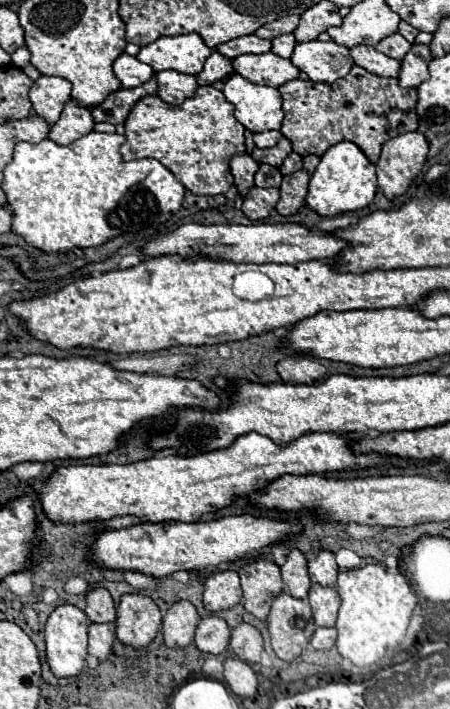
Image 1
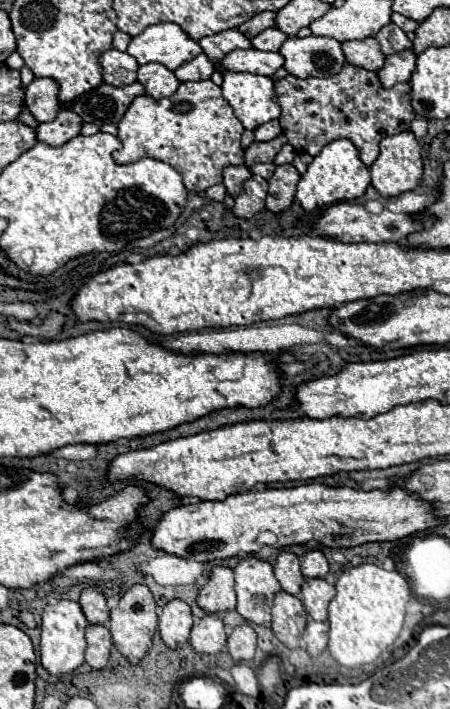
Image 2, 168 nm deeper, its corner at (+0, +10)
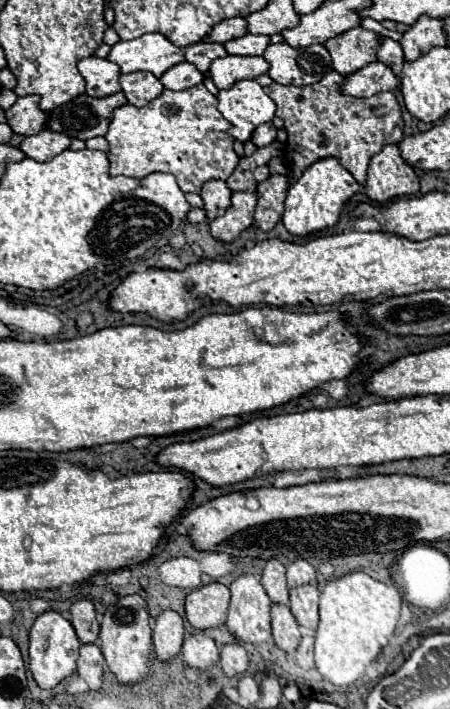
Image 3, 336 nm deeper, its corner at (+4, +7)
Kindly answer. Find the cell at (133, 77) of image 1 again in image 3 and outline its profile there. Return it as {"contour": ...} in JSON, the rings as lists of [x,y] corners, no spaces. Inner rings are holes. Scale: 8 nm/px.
{"contour":[[[90,56],[78,62],[78,70],[86,80],[86,94],[102,98],[120,92],[120,68],[108,58]]]}

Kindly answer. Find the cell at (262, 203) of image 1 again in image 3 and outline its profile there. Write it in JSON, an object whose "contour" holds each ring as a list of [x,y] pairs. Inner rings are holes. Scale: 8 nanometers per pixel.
{"contour":[[[234,192],[232,206],[226,210],[226,214],[210,222],[210,234],[216,240],[224,240],[224,242],[236,240],[238,234],[254,222],[256,204],[258,204],[256,192]]]}

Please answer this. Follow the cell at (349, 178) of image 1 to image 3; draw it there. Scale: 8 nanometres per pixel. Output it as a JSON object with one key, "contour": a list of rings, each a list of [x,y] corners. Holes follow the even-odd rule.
{"contour":[[[334,156],[316,160],[310,168],[306,168],[306,172],[288,188],[288,196],[286,196],[286,210],[282,216],[284,226],[288,228],[290,234],[294,236],[306,236],[318,230],[324,230],[328,226],[334,226],[338,222],[338,216],[344,208],[344,204],[356,194],[360,192],[362,186],[354,180],[354,176],[342,168],[340,160]]]}

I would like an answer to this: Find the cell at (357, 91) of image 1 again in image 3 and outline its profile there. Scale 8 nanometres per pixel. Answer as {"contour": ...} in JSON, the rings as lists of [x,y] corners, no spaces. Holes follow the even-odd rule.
{"contour":[[[330,72],[326,74],[320,82],[310,84],[310,86],[282,86],[272,82],[270,86],[264,88],[264,92],[276,102],[276,116],[284,120],[284,128],[288,132],[286,138],[286,162],[292,166],[294,176],[290,178],[290,182],[294,182],[312,162],[316,162],[318,158],[326,158],[326,156],[338,156],[342,166],[348,168],[352,172],[352,176],[364,184],[366,182],[366,170],[370,164],[370,158],[374,154],[378,154],[382,150],[384,144],[390,142],[400,142],[404,138],[404,120],[402,120],[402,108],[398,98],[392,92],[382,92],[382,94],[374,94],[372,98],[354,98],[354,96],[346,96],[342,94],[342,84],[346,82],[346,78],[338,72]]]}

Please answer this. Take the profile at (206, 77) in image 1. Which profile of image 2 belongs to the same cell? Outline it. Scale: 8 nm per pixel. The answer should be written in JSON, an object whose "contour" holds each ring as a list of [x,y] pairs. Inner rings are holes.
{"contour":[[[200,53],[198,57],[194,57],[192,61],[186,61],[184,65],[180,65],[174,75],[178,77],[178,81],[200,81],[200,79],[210,79],[210,75],[214,73],[214,63]]]}

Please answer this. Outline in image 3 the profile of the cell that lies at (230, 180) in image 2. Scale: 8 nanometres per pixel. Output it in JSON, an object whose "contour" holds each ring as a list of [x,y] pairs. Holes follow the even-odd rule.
{"contour":[[[208,180],[204,184],[200,196],[204,198],[204,208],[208,212],[208,222],[222,216],[230,208],[232,192],[230,192],[230,188],[226,186],[224,180]]]}

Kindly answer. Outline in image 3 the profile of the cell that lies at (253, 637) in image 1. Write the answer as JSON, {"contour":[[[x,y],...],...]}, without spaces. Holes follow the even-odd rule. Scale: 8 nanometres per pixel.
{"contour":[[[224,644],[220,648],[220,666],[228,676],[240,676],[248,668],[248,654],[242,644]]]}

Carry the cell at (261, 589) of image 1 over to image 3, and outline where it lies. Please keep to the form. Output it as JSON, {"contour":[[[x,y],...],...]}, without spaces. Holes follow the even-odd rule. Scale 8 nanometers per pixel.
{"contour":[[[242,574],[230,584],[230,610],[226,626],[228,630],[252,644],[268,642],[270,632],[270,596],[262,588],[262,582],[254,574]]]}

